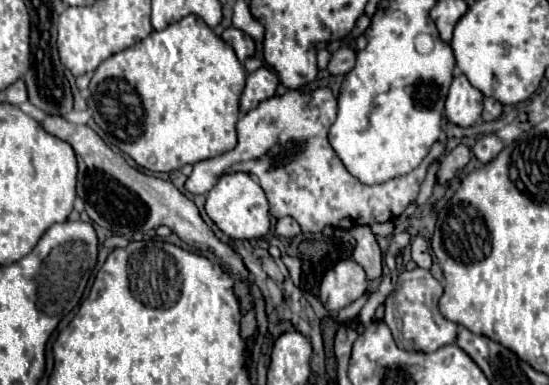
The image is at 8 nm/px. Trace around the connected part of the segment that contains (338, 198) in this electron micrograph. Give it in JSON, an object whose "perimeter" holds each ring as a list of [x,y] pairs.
{"perimeter":[[[327,86],[313,92],[287,90],[281,96],[271,96],[257,108],[243,114],[237,124],[237,146],[225,154],[197,162],[191,176],[187,178],[185,188],[193,194],[207,194],[225,172],[243,170],[255,176],[261,184],[271,204],[271,216],[291,216],[297,220],[303,232],[321,232],[325,226],[349,230],[353,226],[371,226],[375,222],[397,218],[407,206],[417,200],[419,186],[427,174],[427,166],[435,158],[443,156],[445,142],[437,140],[413,172],[367,186],[347,172],[327,140],[327,132],[335,122],[335,114],[337,100]]]}

